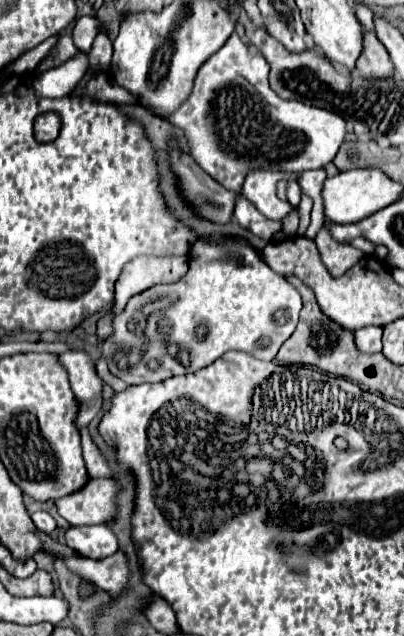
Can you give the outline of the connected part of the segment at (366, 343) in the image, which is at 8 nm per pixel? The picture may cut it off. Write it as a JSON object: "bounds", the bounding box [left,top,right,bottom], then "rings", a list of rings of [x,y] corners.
{"bounds":[355,326,381,354],"rings":[[[365,326],[355,330],[355,346],[363,354],[375,354],[381,352],[381,328],[379,326]]]}

